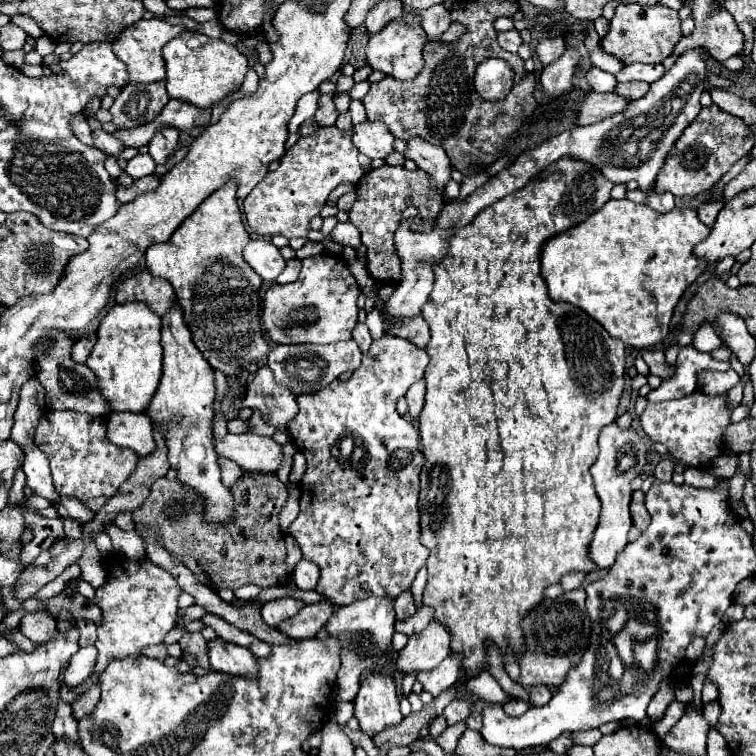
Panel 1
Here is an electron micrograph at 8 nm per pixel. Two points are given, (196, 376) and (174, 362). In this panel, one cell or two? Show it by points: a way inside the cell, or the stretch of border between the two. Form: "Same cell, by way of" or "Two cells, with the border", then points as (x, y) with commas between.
Same cell, by way of (177, 374)

